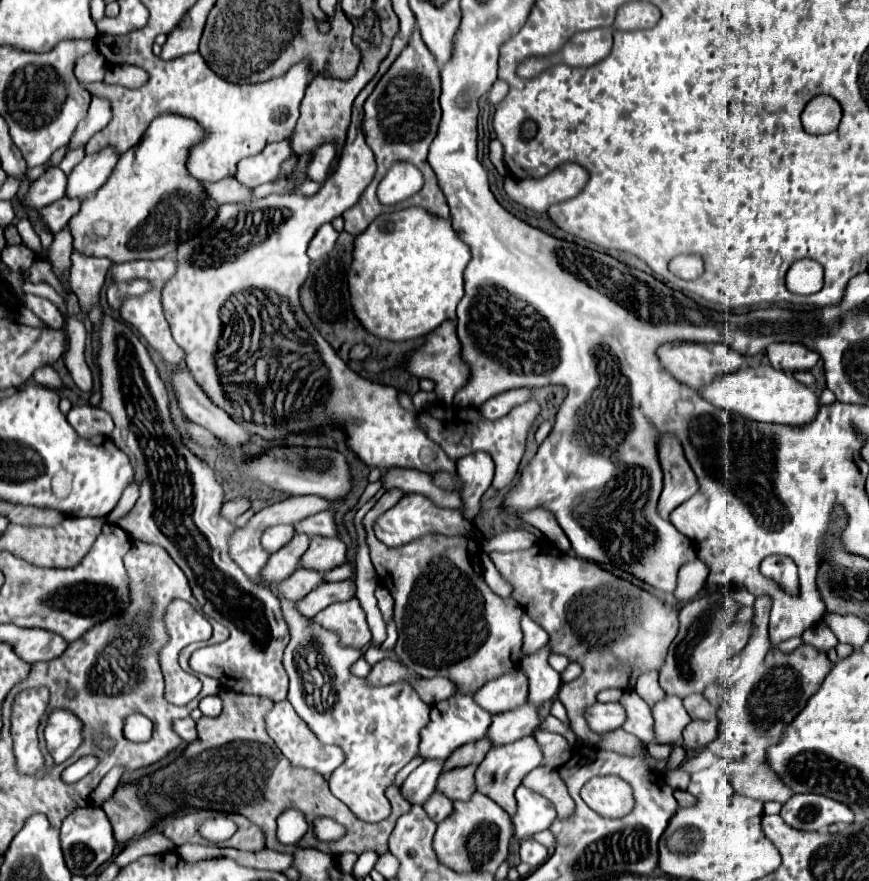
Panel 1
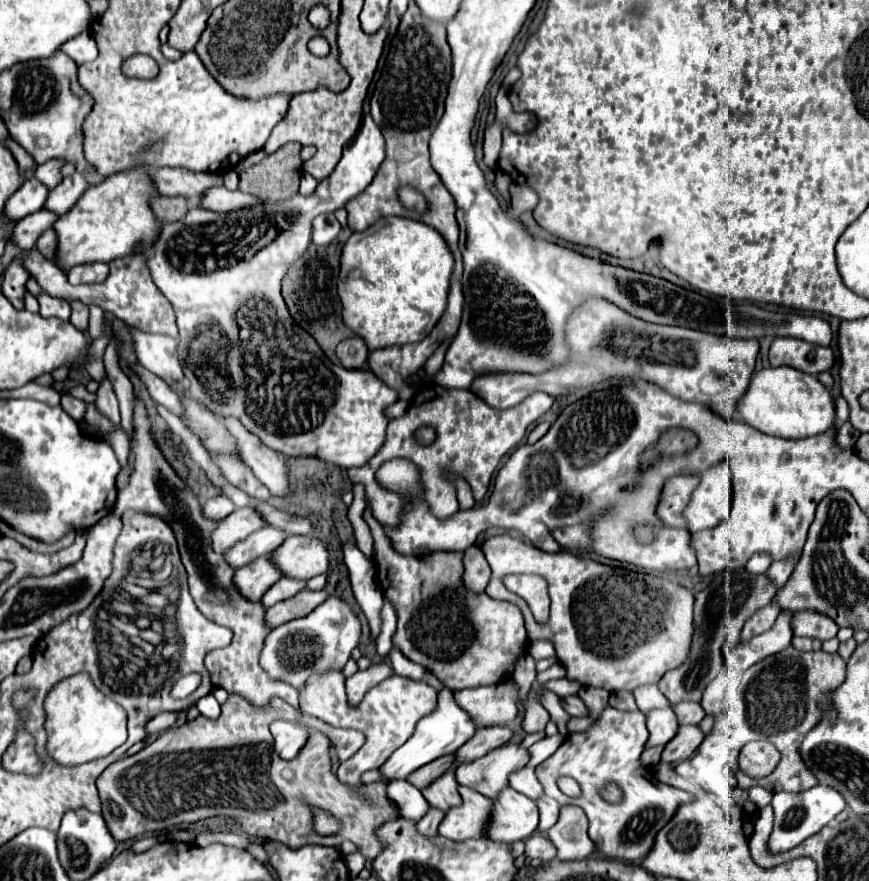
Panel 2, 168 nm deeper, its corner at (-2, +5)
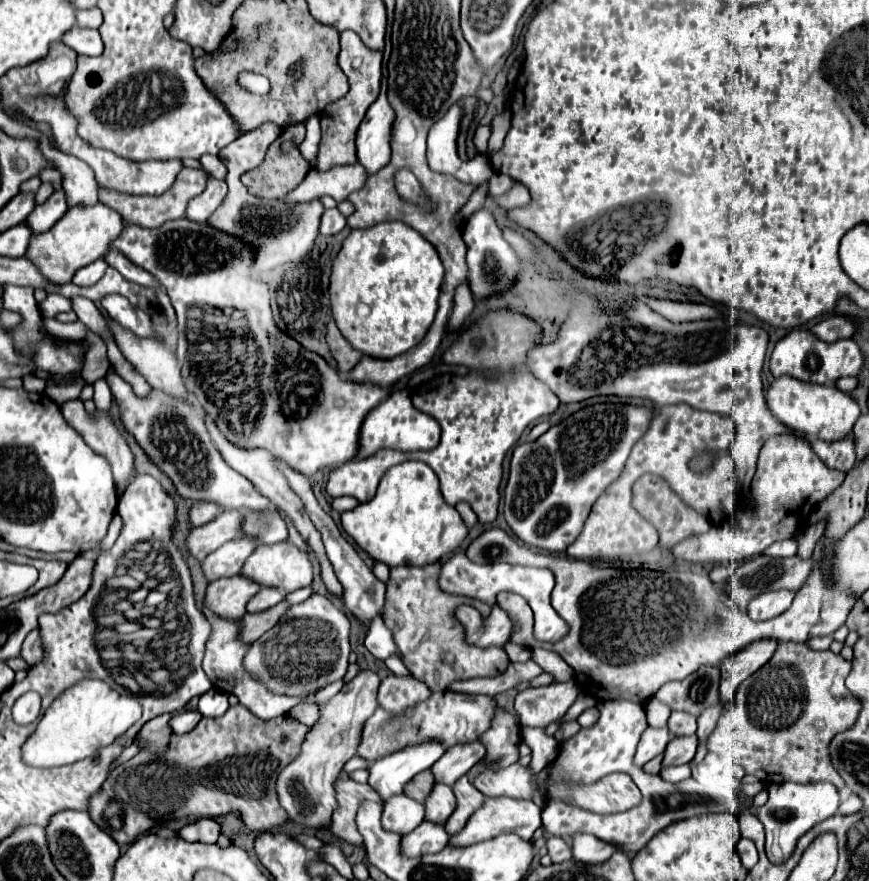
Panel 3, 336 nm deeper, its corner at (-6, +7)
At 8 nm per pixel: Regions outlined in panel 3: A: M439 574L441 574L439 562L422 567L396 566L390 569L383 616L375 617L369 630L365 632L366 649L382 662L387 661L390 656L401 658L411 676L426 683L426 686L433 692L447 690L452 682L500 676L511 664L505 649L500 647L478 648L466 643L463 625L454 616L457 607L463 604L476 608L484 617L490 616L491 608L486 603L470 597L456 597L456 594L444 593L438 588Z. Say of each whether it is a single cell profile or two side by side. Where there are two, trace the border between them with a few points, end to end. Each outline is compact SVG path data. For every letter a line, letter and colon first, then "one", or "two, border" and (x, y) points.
A: two, border (382, 617), (391, 637), (401, 657)

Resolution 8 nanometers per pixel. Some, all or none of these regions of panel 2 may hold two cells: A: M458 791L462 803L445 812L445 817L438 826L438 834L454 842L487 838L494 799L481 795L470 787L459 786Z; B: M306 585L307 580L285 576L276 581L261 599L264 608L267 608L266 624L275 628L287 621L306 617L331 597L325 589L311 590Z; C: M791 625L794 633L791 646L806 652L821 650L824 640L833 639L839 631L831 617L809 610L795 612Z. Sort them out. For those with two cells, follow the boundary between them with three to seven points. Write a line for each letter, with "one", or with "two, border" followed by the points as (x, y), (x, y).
A: one
B: two, border (305, 588), (286, 598), (267, 608)
C: two, border (794, 636), (810, 636), (823, 641)

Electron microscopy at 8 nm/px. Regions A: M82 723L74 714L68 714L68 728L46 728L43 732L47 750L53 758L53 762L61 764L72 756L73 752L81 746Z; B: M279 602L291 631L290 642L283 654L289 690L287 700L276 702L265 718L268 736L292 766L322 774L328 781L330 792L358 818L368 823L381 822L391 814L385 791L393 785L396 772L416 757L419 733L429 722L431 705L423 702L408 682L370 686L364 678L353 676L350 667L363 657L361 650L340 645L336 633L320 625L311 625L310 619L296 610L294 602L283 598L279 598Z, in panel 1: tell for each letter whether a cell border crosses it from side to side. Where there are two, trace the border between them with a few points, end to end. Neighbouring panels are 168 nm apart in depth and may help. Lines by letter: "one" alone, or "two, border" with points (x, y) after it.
A: one
B: two, border (287, 700), (295, 713), (323, 743), (335, 744), (344, 753), (344, 761), (328, 779)

